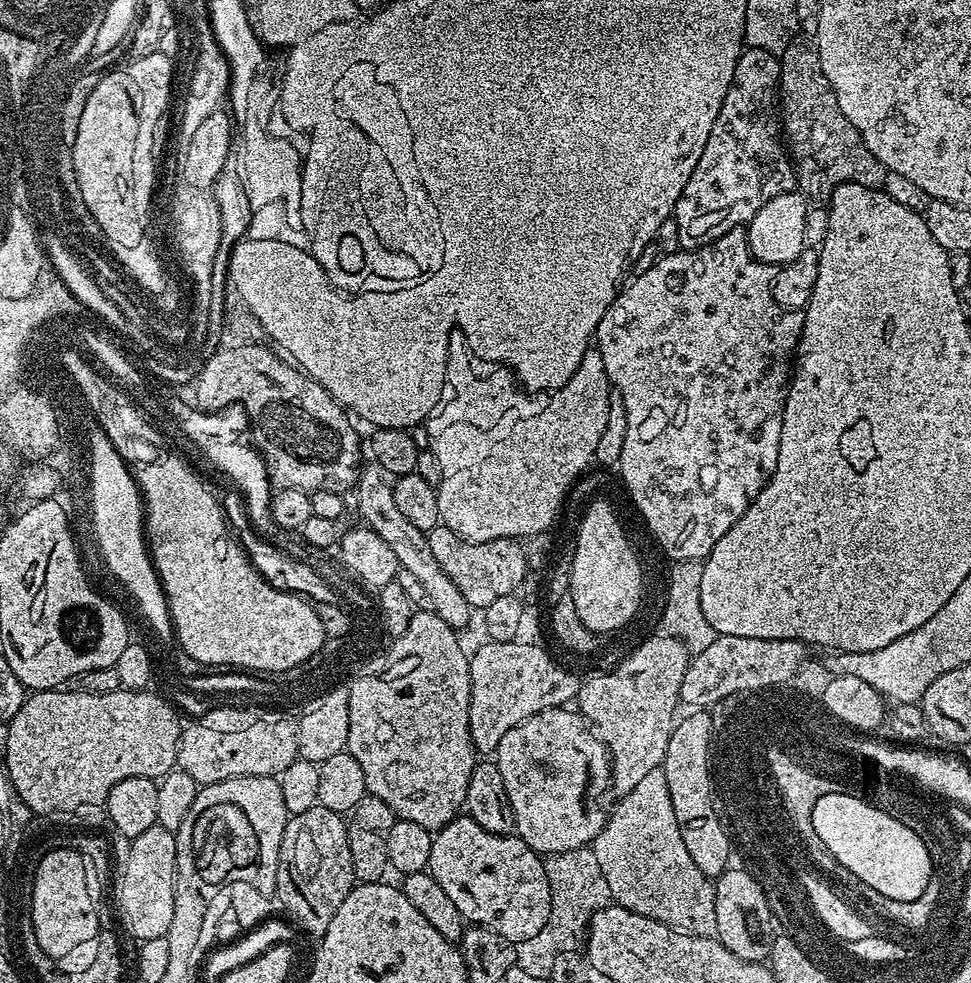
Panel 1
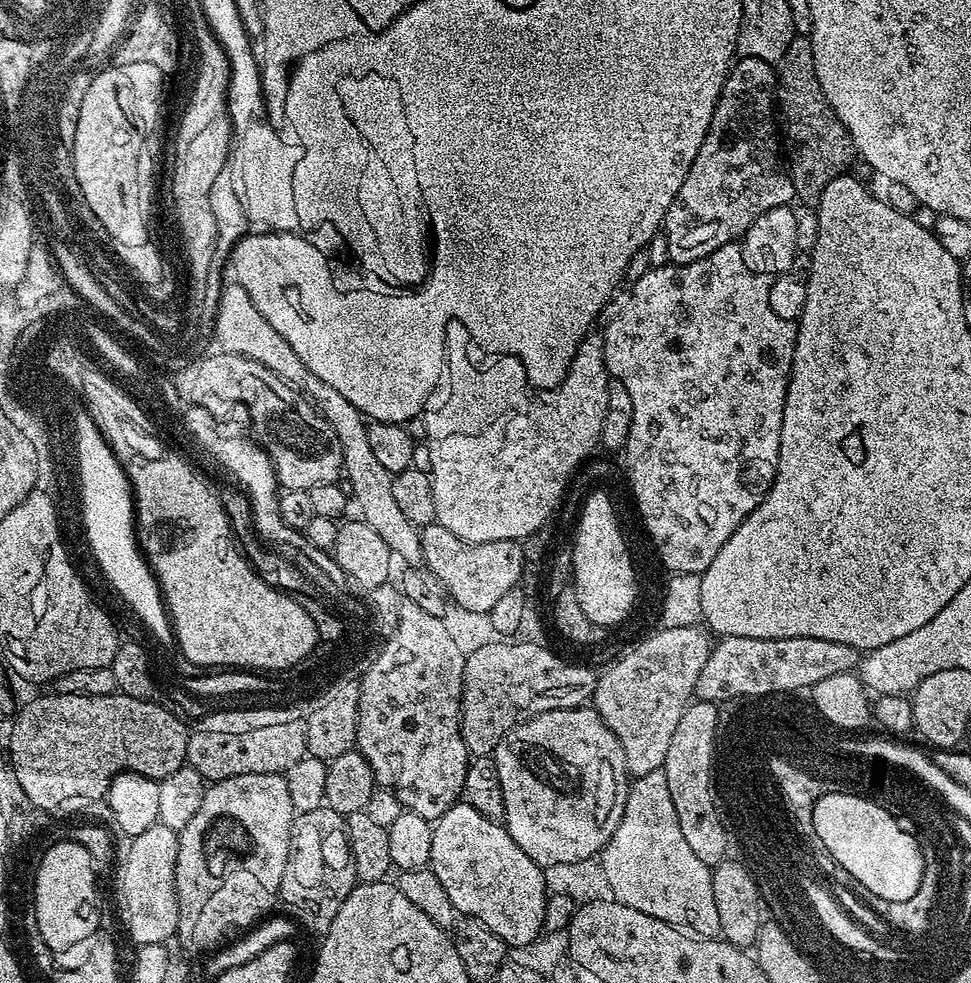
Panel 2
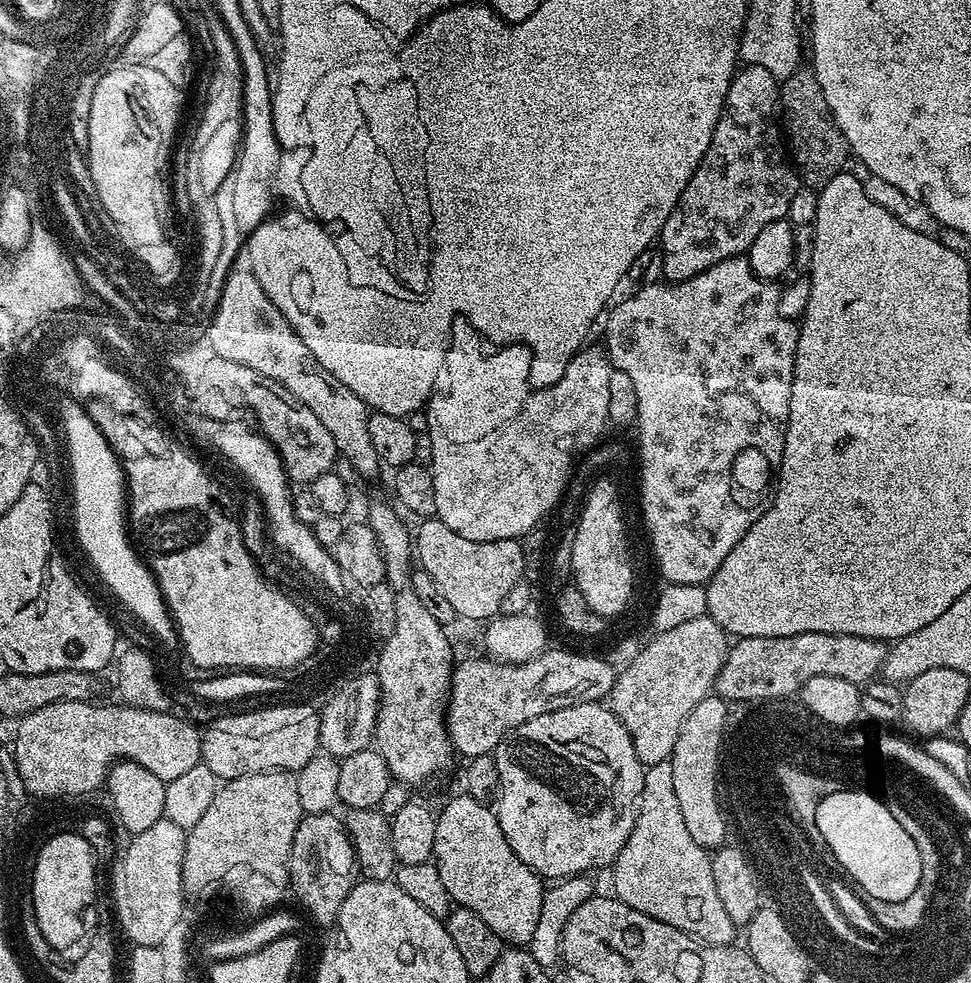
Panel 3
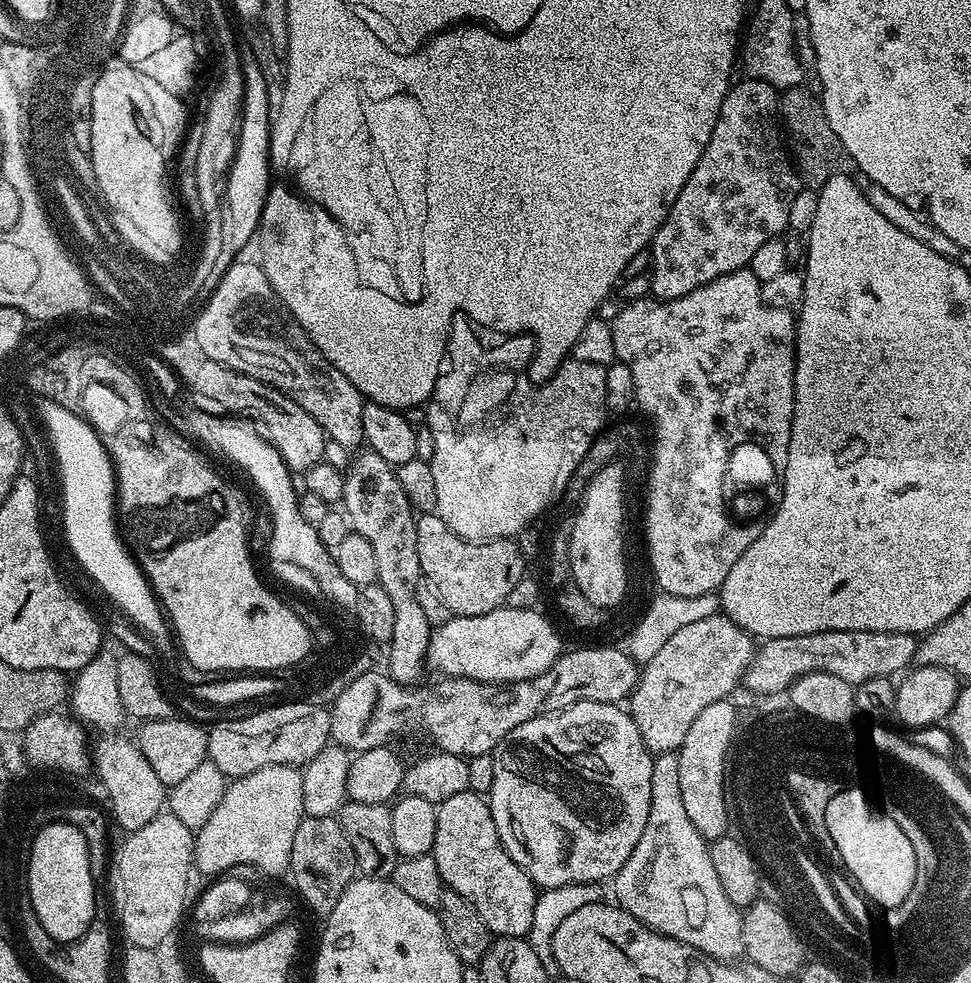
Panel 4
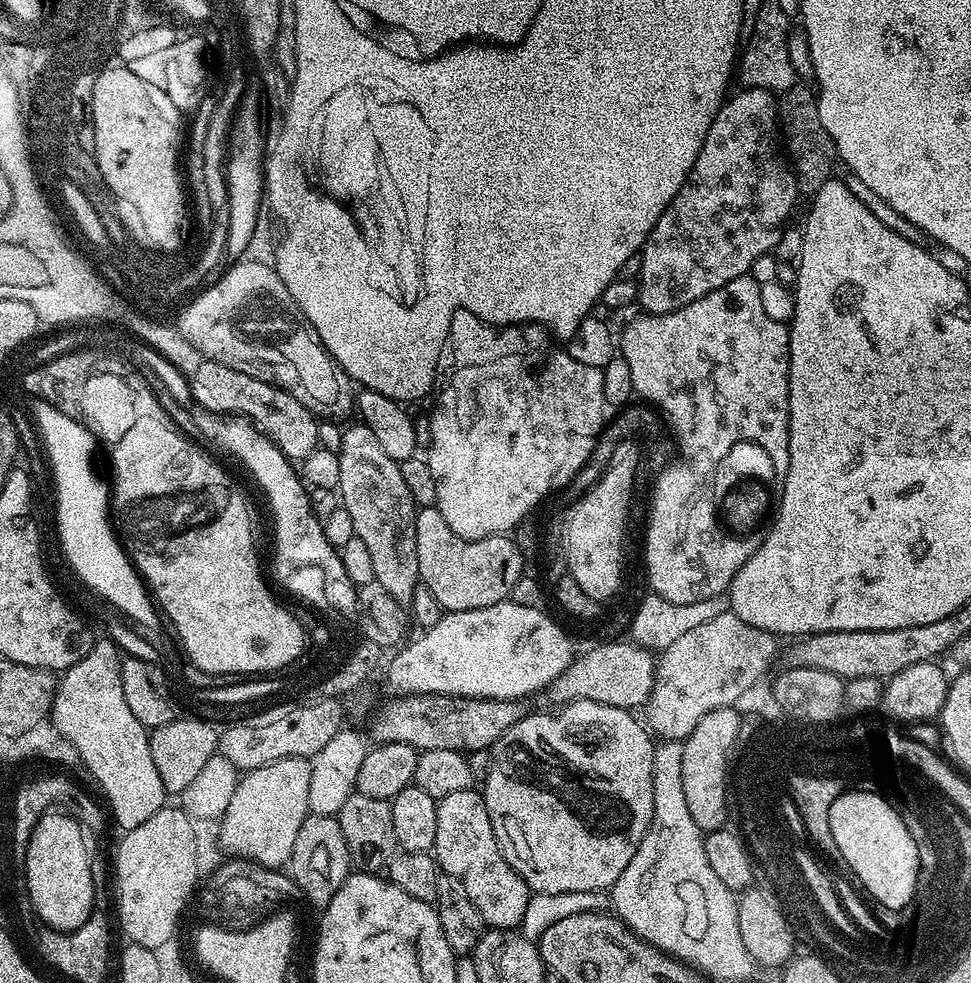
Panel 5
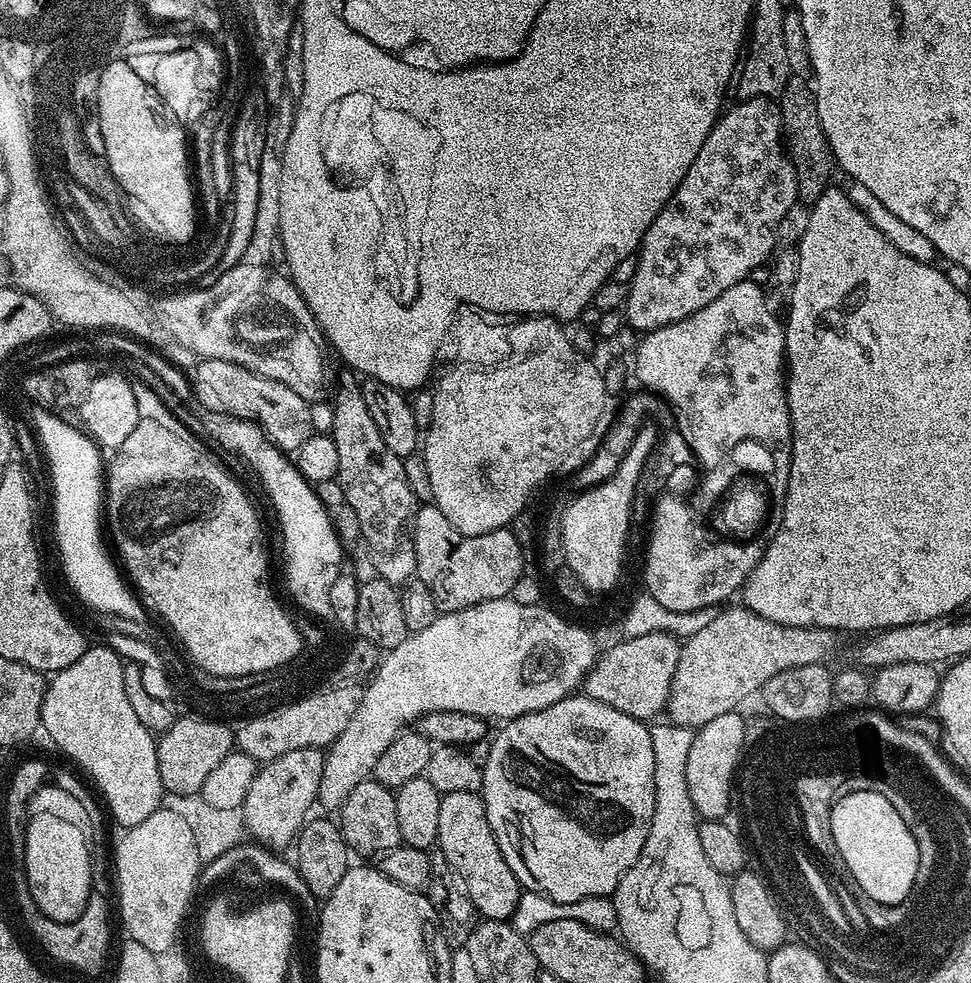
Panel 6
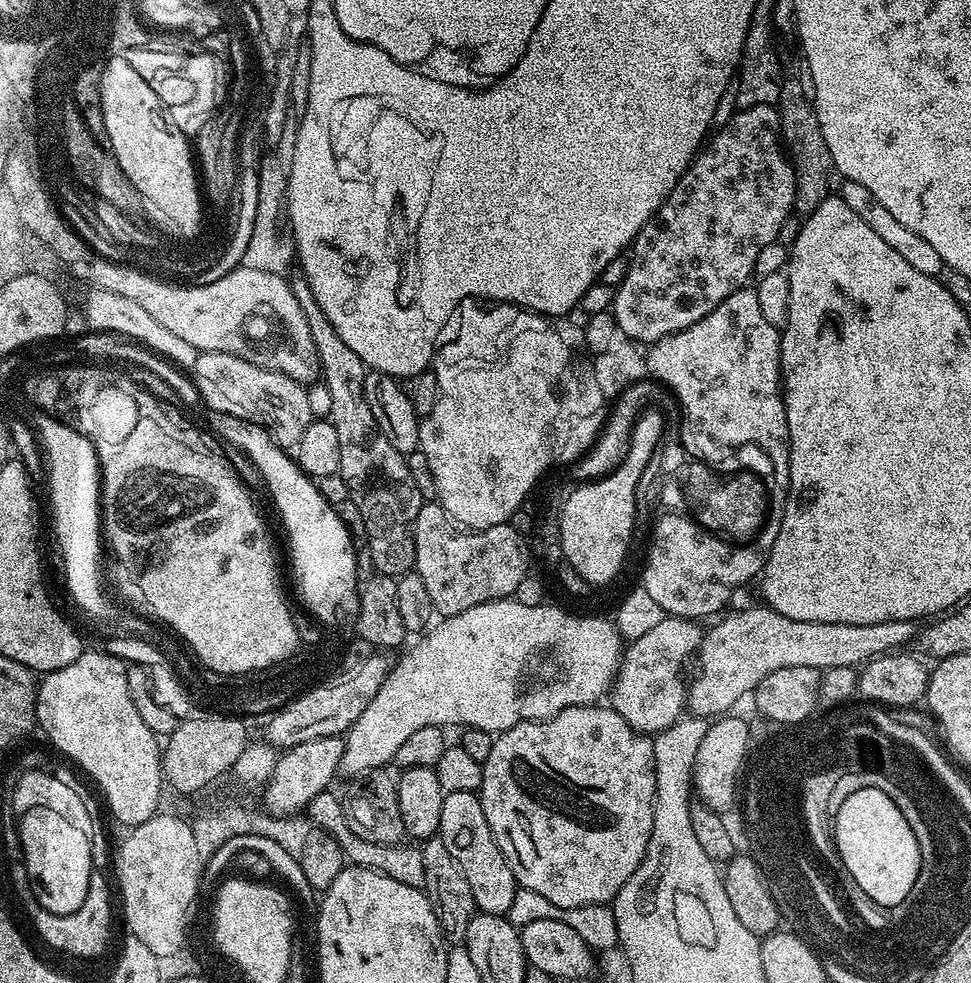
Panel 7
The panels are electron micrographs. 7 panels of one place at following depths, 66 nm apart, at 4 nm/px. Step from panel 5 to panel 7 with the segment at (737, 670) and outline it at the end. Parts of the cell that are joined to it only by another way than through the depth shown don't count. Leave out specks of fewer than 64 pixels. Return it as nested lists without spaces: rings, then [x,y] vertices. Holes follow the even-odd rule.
[[[759,606],[748,608],[745,612],[729,611],[712,629],[707,629],[698,649],[700,656],[700,673],[686,688],[686,704],[695,715],[705,718],[719,718],[733,711],[736,704],[744,700],[744,690],[751,688],[757,680],[766,678],[766,674],[774,674],[774,670],[786,670],[786,666],[810,666],[811,668],[833,668],[834,666],[850,666],[856,668],[876,659],[895,653],[903,644],[913,643],[918,628],[911,620],[891,620],[890,622],[874,622],[873,624],[843,624],[842,622],[798,622],[794,618],[786,618],[786,614],[778,614],[772,608]]]

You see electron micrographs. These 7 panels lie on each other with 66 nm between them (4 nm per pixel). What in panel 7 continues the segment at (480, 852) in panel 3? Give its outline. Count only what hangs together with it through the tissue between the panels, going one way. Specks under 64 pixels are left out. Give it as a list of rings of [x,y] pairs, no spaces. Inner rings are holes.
[[[449,792],[445,795],[438,837],[464,871],[477,909],[495,916],[507,914],[518,889],[516,875],[510,870],[490,830],[490,822],[486,822],[486,810],[482,810],[482,802],[476,792]]]

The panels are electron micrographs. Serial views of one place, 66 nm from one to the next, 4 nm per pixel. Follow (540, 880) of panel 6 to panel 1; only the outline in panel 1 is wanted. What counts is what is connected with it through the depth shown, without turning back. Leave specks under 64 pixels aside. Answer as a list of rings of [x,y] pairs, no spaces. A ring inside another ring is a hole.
[[[571,707],[548,708],[529,720],[523,720],[502,738],[494,753],[494,763],[500,767],[510,802],[516,815],[516,832],[535,852],[559,854],[587,848],[595,841],[606,823],[604,795],[613,783],[612,762],[603,740],[590,727],[579,711]]]

